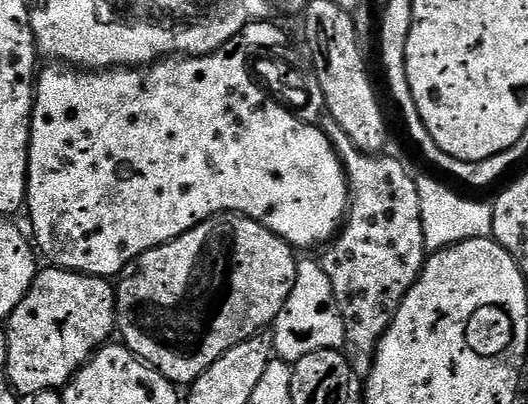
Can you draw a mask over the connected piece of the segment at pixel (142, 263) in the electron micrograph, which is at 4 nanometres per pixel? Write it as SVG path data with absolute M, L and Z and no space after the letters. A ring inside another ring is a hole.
M222 213L211 217L197 227L185 231L185 235L145 251L139 258L129 262L123 268L115 285L115 323L118 336L123 336L120 337L122 344L126 345L127 350L134 357L139 358L146 365L153 366L162 377L169 379L172 385L190 387L207 368L212 367L213 363L216 363L217 359L221 359L230 348L236 347L243 340L247 340L257 333L264 332L268 327L274 326L281 307L285 307L285 299L289 299L289 291L293 291L296 264L296 250L277 235L273 235L273 231L269 231L261 223L248 217L242 217L239 213Z

